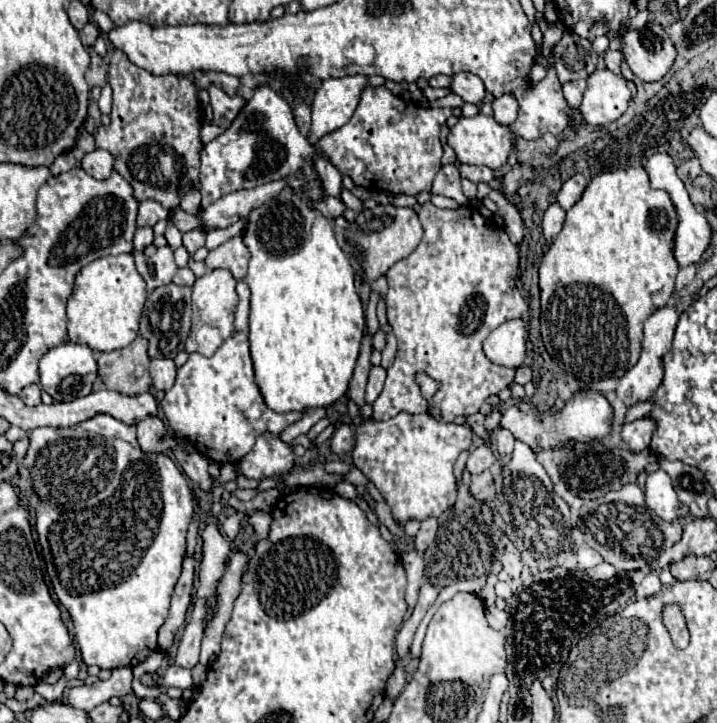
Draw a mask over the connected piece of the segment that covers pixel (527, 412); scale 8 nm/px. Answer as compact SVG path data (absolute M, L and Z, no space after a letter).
M582 391L570 403L566 403L556 415L546 413L544 417L536 413L528 401L518 401L508 409L502 409L500 427L508 429L516 439L522 439L524 443L528 443L532 451L538 451L538 449L554 449L570 441L594 441L610 433L610 423L612 423L610 403L596 391Z

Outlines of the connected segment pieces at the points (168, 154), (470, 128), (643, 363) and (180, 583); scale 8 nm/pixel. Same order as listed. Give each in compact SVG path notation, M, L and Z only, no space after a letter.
M114 51L110 57L108 83L112 87L112 123L100 127L94 135L98 149L108 149L116 157L116 171L134 187L134 197L138 201L156 199L166 209L176 207L184 191L190 185L198 187L198 167L200 167L200 103L198 91L188 77L164 75L156 77L148 71L130 63L122 51Z
M478 113L476 117L460 117L458 123L450 129L448 133L448 145L454 149L456 157L460 159L460 163L468 163L468 165L486 165L490 169L498 169L506 163L510 151L512 151L512 133L508 127L502 127L500 123L494 121L494 117L486 117L482 113Z
M666 305L662 309L658 309L654 315L648 317L648 321L644 323L644 341L642 341L642 355L638 359L638 363L620 379L620 385L616 389L618 397L626 403L632 405L636 401L646 401L656 387L662 383L662 375L664 375L664 367L662 367L662 357L670 351L672 347L672 339L674 339L674 329L678 323L678 309L674 305Z
M186 556L182 563L182 571L174 588L174 595L168 619L160 627L160 637L158 637L158 651L165 653L175 642L175 636L180 628L185 624L187 609L191 603L193 594L193 581L195 577L195 560L192 556Z

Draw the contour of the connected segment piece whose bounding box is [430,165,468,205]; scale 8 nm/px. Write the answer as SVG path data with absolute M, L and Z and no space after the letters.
M444 165L436 179L434 179L434 185L432 185L432 195L444 195L444 197L450 197L454 199L458 205L466 205L466 197L460 189L460 173L458 173L458 167L456 165Z

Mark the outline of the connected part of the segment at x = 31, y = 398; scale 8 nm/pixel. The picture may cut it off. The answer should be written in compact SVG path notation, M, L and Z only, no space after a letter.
M28 385L28 387L24 387L24 389L20 391L20 399L22 399L26 405L30 405L30 407L40 405L40 387L38 387L38 385Z

